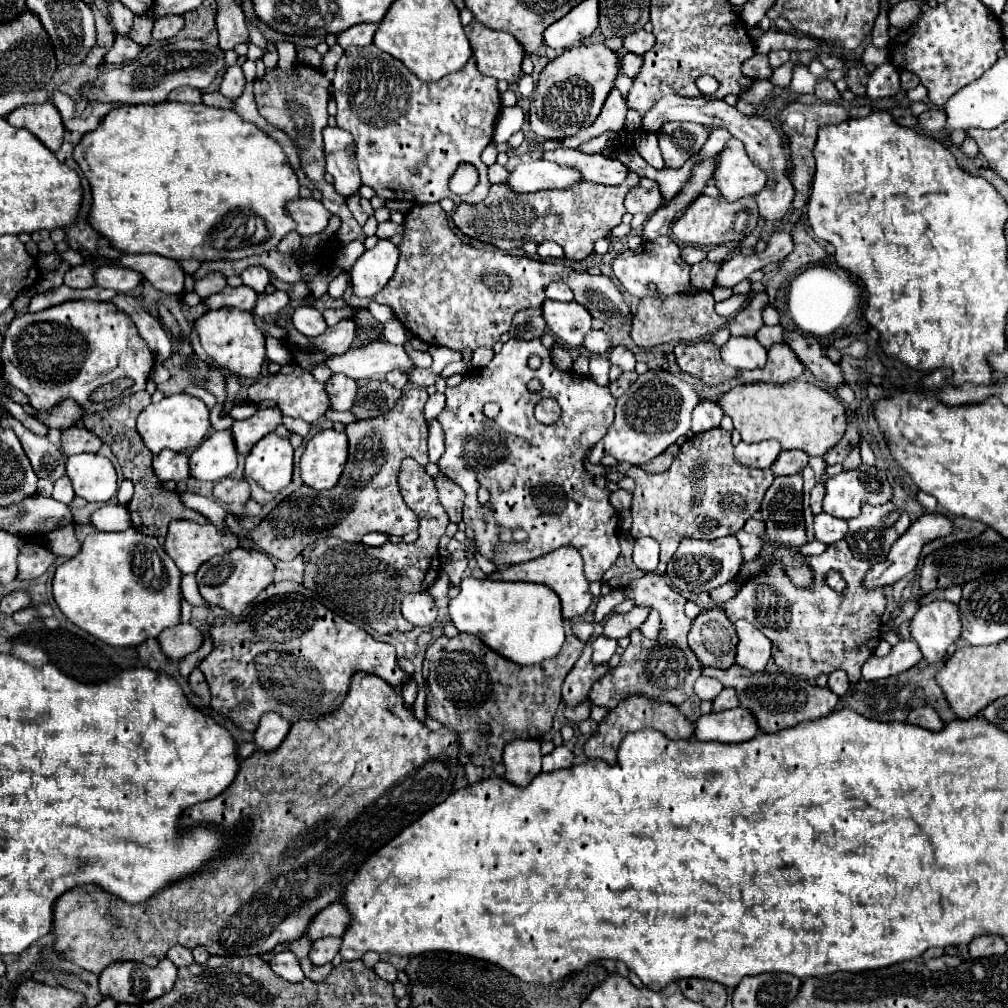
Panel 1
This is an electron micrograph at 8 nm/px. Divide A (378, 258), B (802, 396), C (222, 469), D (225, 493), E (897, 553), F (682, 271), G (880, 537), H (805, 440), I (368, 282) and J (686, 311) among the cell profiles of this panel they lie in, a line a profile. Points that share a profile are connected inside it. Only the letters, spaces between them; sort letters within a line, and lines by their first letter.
A I
B H
C
D
E
F
G
J

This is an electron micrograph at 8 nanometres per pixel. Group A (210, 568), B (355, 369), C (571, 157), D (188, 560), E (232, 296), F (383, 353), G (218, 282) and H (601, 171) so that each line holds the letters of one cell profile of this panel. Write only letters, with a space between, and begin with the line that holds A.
A
B F
C H
D
E
G

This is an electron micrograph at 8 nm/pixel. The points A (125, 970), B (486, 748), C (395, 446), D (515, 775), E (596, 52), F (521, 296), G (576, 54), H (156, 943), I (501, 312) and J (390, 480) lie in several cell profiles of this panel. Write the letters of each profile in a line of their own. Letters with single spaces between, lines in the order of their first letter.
A
B
C J
D
E G
F I
H

